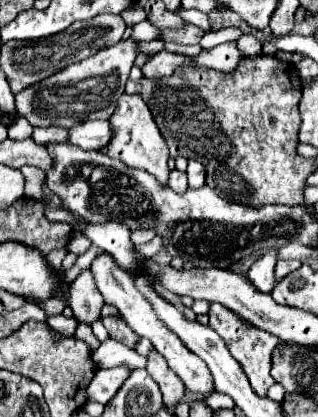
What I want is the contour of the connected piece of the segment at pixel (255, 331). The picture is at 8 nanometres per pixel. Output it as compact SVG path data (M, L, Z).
M215 304L209 306L209 326L227 342L229 350L237 350L237 352L231 352L231 354L233 354L235 360L241 362L241 366L243 366L243 370L245 370L245 374L251 382L251 388L255 390L257 396L265 396L267 388L275 382L269 374L269 370L271 370L271 350L275 350L275 346L281 340L275 338L269 332L263 332L255 326L249 326L245 320L237 318L237 314L227 310L225 306L215 306Z

